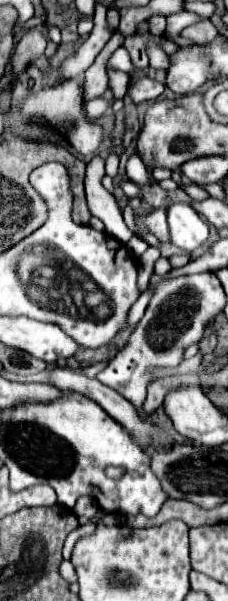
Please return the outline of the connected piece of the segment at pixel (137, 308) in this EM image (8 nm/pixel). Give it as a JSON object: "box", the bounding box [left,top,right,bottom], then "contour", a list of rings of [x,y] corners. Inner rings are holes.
{"box":[127,290,149,326],"contour":[[[145,290],[145,292],[139,296],[139,300],[131,306],[129,316],[127,316],[127,326],[133,326],[133,324],[139,322],[139,318],[143,316],[143,312],[145,312],[145,308],[147,308],[147,302],[149,302],[149,290]]]}

